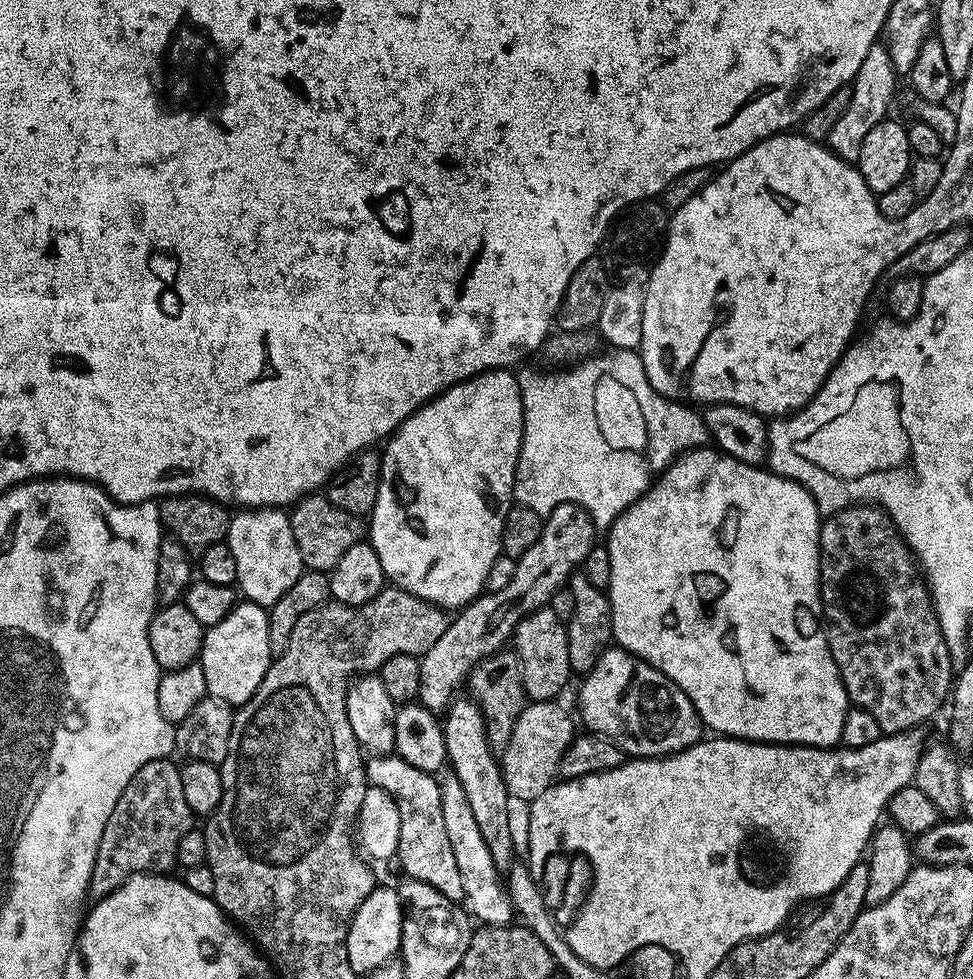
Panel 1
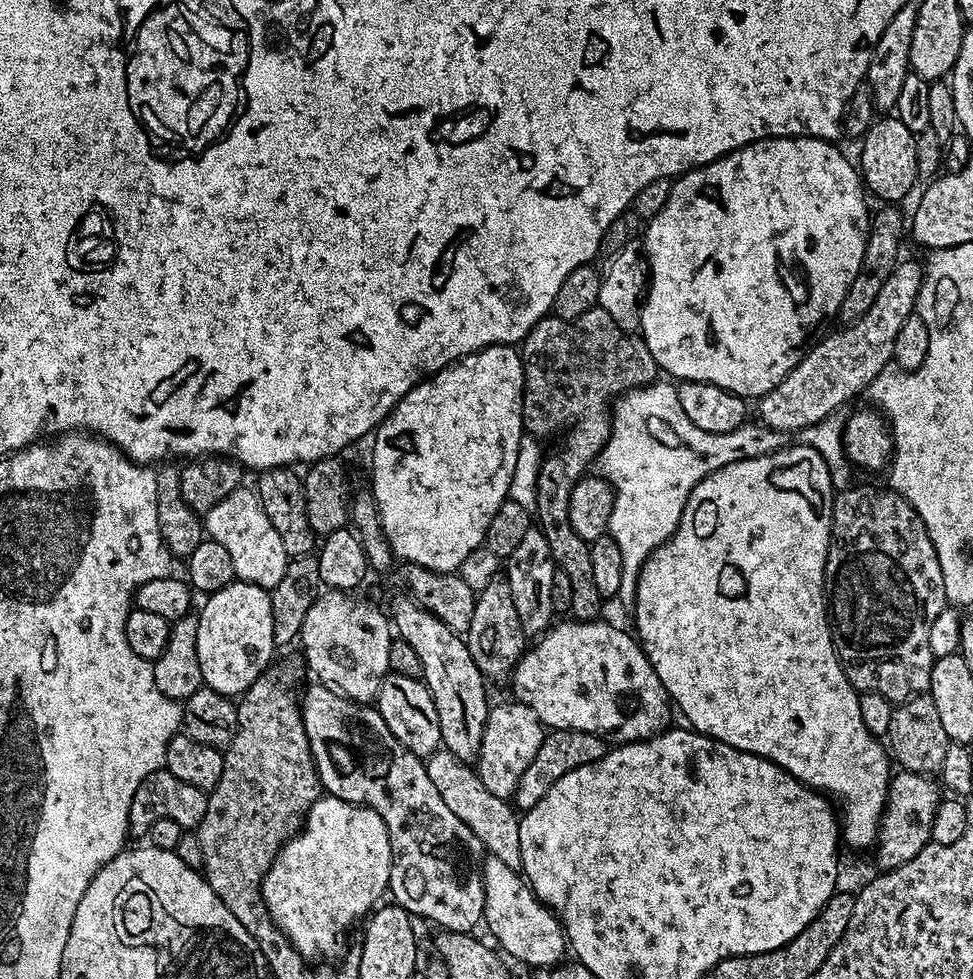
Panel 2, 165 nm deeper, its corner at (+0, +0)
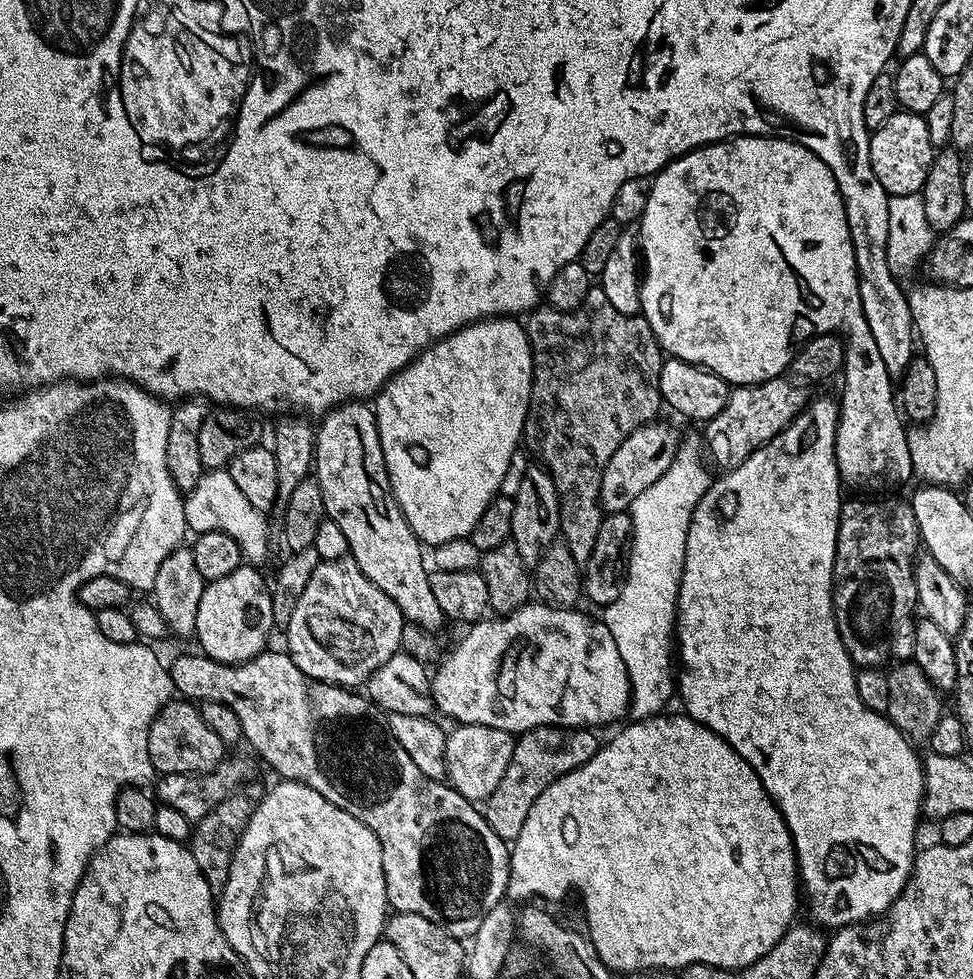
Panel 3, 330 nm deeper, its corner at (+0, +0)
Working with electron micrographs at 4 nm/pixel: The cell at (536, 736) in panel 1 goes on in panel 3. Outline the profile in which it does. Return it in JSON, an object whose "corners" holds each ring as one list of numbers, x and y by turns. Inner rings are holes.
{"corners":[[456,724,453,732,446,735,446,750,444,751,444,770,447,783,451,784,462,798,473,802,483,802,490,794,494,794,494,786,502,780,502,774,506,772,506,766,510,764,510,758,514,754,516,741,513,733,506,730,494,730,494,726,474,726,473,724]]}

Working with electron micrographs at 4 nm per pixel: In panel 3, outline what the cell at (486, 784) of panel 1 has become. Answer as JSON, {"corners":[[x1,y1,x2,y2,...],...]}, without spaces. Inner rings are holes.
{"corners":[[364,402,339,404,319,424,314,432,314,478,322,486,325,517,338,522,346,534,350,559,392,599,407,623,440,630,446,617,430,586,425,549,392,496,375,411]]}

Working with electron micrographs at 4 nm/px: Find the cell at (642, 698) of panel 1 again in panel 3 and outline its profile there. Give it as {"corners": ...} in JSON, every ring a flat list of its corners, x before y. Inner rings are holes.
{"corners":[[529,602,518,610,495,618,485,618,469,627,468,632,456,644,452,653,445,655,435,665,430,676,432,703,435,711,445,712,456,724,473,724,474,726,494,726,494,730,506,730,513,734,528,732,532,728,590,728,600,730,603,724,612,724,615,720,623,721,630,708,632,687,626,674,626,666,622,662,622,654,618,654,618,645,614,643,614,634,604,625,603,619,587,616,576,608,552,608,549,604]]}

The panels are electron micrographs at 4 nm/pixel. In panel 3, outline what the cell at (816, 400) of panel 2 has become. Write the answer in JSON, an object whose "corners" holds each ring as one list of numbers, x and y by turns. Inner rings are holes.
{"corners":[[792,378,763,380,761,384,742,384,733,387,728,394,726,406,714,419,703,425,702,448,707,459,720,467,720,470,736,468,754,450,770,442,779,432,791,424,792,419,804,411,810,395,803,383]]}

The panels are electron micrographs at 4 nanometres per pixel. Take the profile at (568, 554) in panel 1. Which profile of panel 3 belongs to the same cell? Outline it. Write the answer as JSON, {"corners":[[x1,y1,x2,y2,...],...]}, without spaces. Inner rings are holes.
{"corners":[[649,422,641,428,635,428,622,442,622,446,614,450,614,458,606,462,600,487,600,506,605,513,628,512,634,498,638,498,642,490,654,486,654,482,658,482,658,478,666,474,670,462,676,457,681,437,676,436,675,430,670,425,660,423]]}

